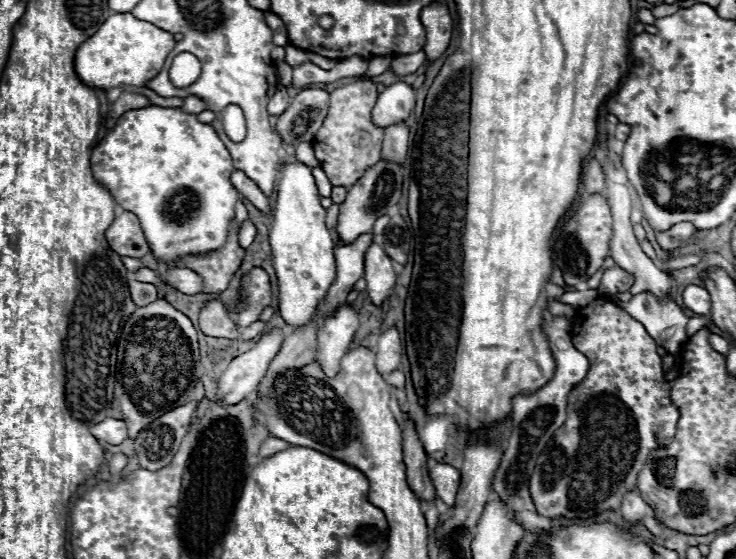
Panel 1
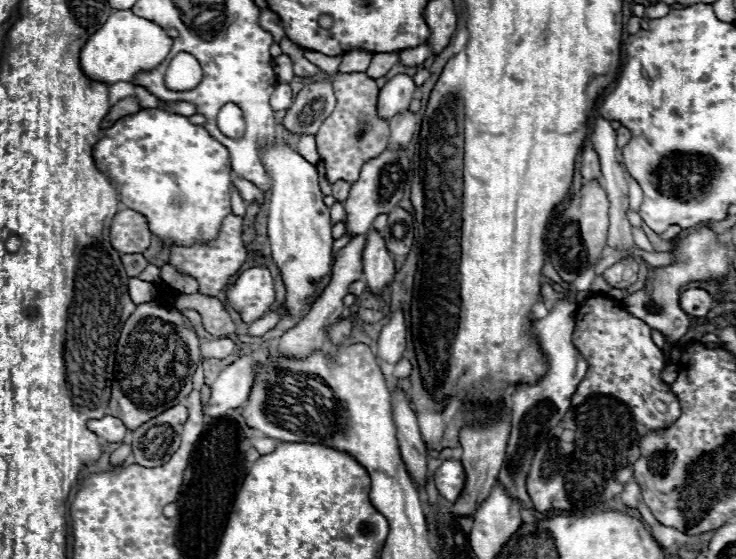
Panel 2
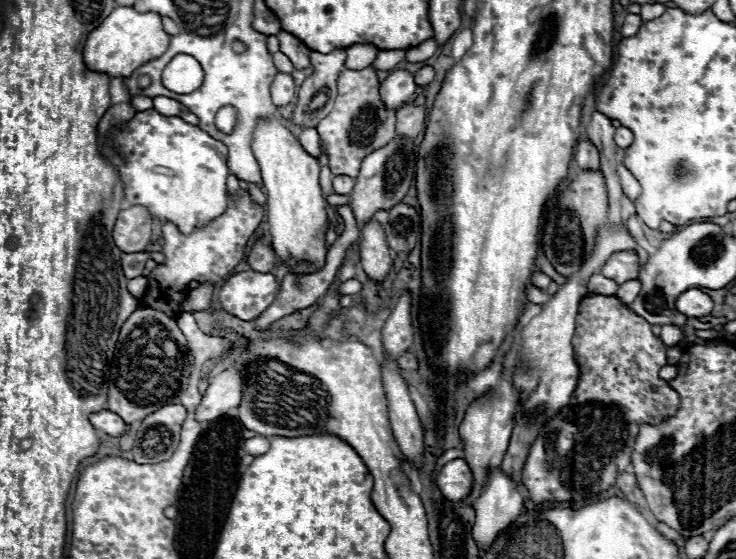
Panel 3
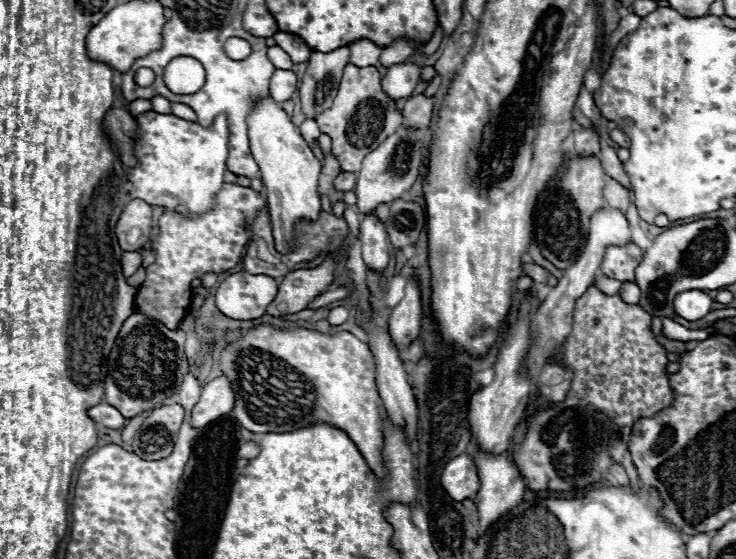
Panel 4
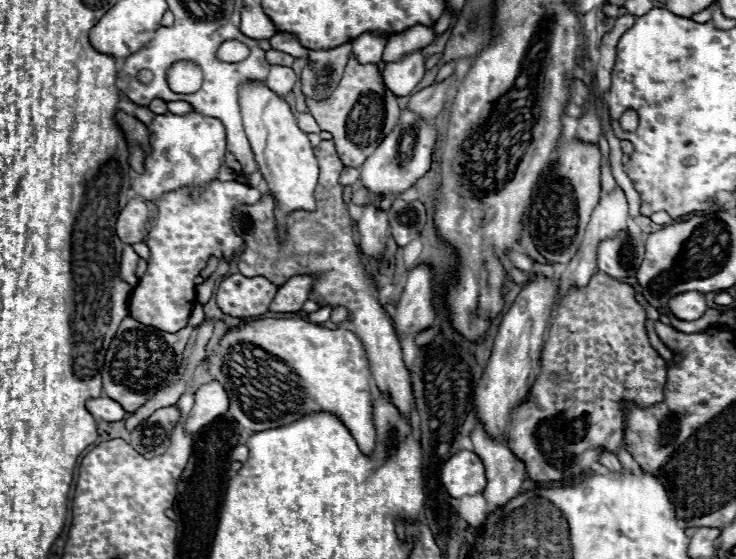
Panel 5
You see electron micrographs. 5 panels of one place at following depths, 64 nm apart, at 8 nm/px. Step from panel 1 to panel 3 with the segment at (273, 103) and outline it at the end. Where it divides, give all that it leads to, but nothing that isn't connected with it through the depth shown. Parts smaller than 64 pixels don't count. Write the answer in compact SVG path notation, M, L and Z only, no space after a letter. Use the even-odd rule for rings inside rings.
M276 74L272 82L272 102L280 108L294 100L294 80L288 74Z

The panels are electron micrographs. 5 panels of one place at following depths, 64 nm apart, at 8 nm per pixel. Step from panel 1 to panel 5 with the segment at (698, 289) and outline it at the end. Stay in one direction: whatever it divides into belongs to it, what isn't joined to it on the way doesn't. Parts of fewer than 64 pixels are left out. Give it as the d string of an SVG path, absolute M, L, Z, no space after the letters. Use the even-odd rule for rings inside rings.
M682 292L670 300L670 310L680 320L698 320L708 310L708 300L702 292Z

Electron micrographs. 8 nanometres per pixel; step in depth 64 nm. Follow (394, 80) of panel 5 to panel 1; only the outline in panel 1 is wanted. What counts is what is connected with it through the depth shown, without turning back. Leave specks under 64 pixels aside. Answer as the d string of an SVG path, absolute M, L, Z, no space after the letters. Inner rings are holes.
M398 80L378 96L378 102L372 110L372 122L380 128L388 128L408 120L410 112L414 110L414 100L412 86Z

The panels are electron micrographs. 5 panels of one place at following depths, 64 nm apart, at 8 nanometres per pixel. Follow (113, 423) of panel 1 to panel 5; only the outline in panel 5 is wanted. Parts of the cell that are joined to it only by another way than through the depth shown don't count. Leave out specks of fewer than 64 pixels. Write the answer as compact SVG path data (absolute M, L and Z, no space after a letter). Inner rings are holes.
M100 396L100 398L88 400L86 408L88 408L88 412L94 418L106 420L106 422L120 422L126 416L126 412L122 410L122 406L118 402L114 402L112 398L108 398L108 396Z

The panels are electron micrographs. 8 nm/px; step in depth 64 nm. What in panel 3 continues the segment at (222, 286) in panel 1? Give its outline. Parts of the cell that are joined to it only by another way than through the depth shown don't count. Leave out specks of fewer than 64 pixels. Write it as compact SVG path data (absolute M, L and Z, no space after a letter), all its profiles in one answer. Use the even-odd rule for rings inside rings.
M240 190L240 202L234 204L230 200L228 210L210 222L208 226L194 230L192 234L180 234L174 224L162 224L162 254L164 262L156 266L156 270L148 276L148 290L142 298L142 306L162 310L168 316L178 316L182 310L182 300L188 290L186 284L190 280L198 280L200 284L212 282L220 284L228 274L244 260L244 248L248 238L254 234L256 226L262 222L262 206L254 206L252 198L246 190Z

